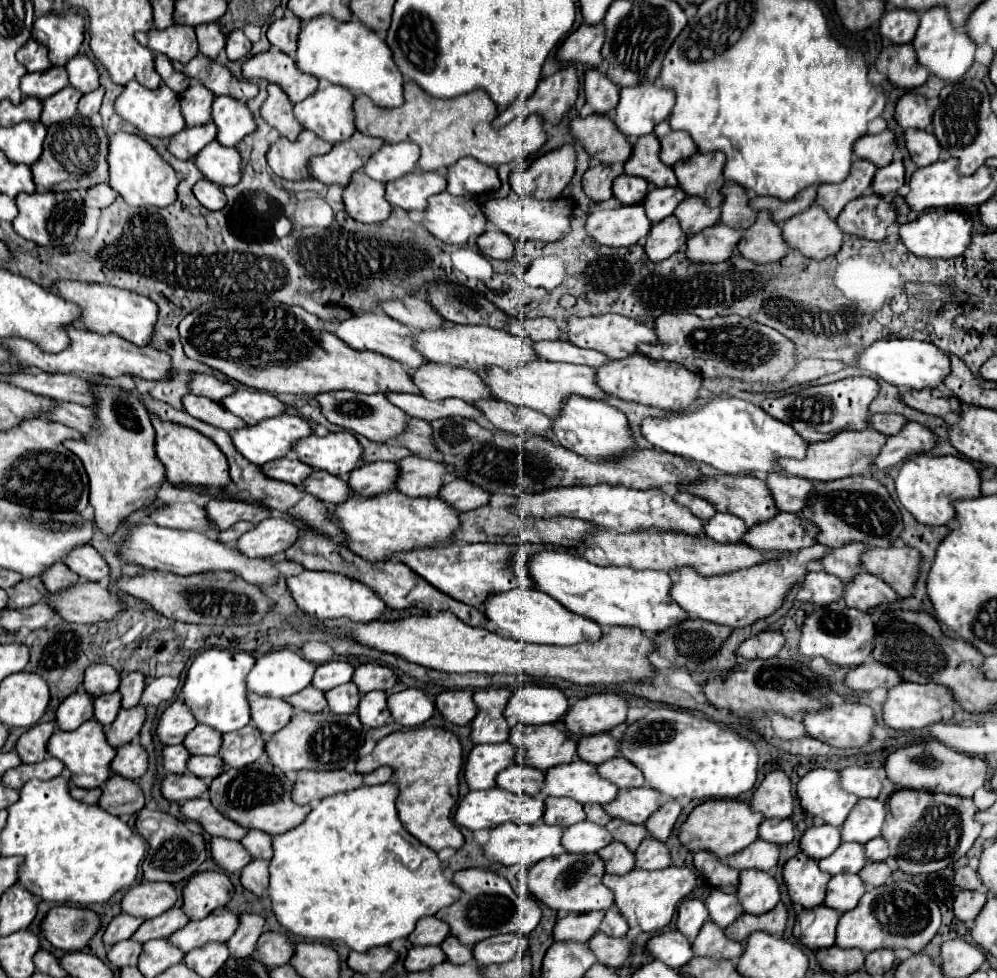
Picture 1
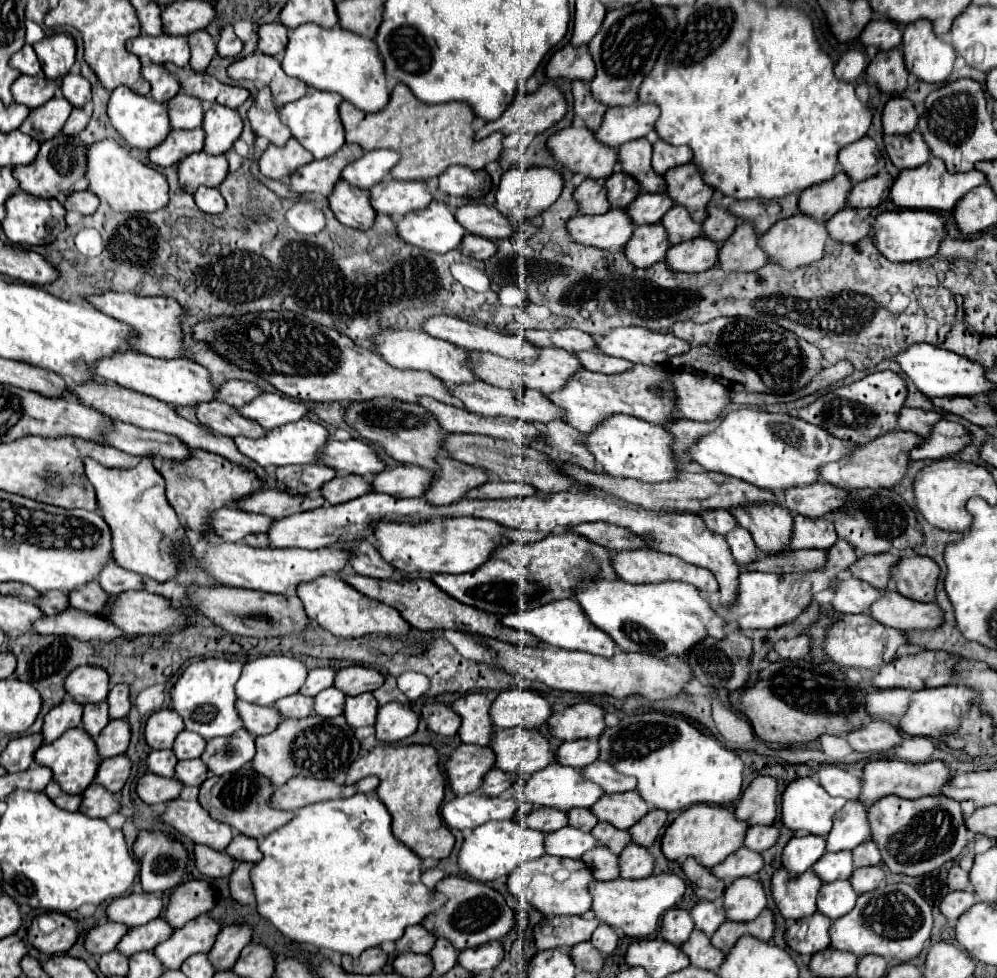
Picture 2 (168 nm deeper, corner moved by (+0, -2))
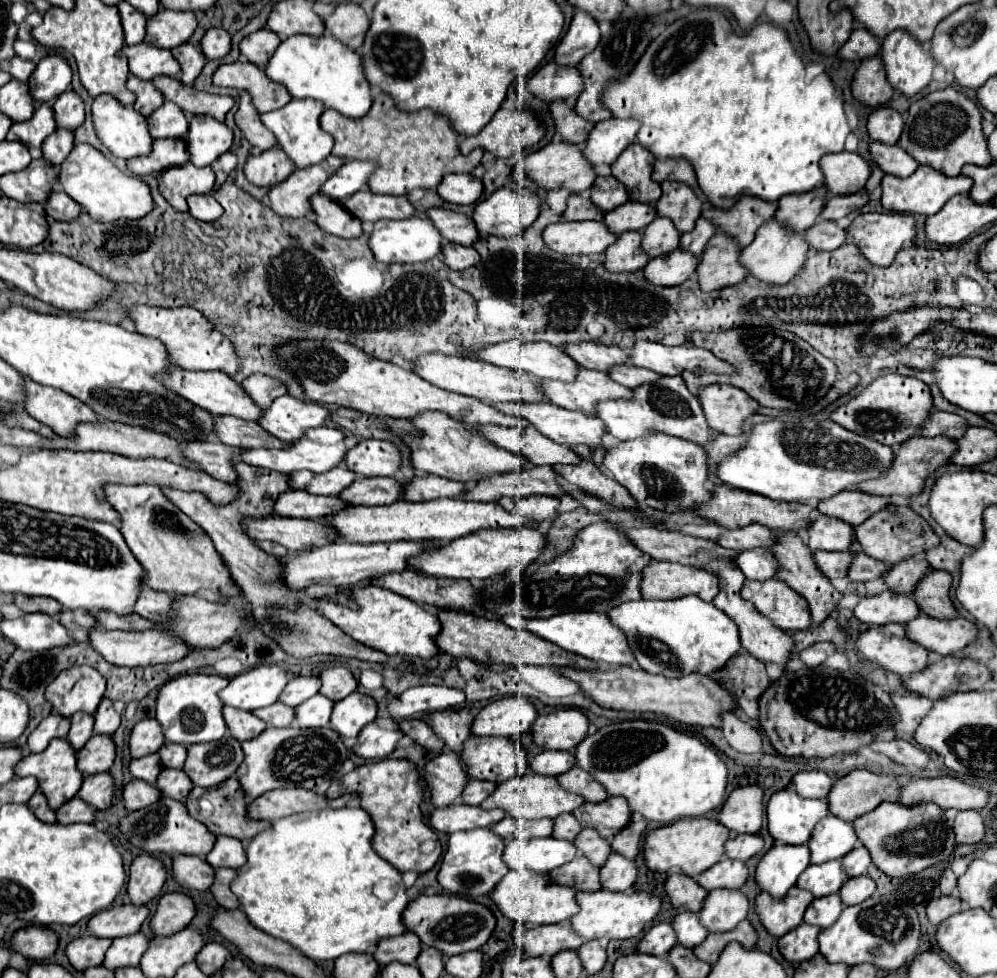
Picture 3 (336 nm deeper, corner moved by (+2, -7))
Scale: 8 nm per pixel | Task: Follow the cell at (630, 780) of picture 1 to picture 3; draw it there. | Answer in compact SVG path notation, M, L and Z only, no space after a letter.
M572 767L570 771L566 771L566 775L558 777L558 785L570 793L584 797L584 801L588 803L602 803L608 799L606 789L602 789L602 785L596 783L594 777L580 767Z

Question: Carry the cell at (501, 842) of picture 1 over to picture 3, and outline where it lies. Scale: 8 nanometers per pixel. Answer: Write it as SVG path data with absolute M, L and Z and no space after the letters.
M490 829L458 831L458 833L450 835L448 849L446 849L442 863L440 863L438 883L442 885L444 891L464 897L464 899L488 895L508 871L506 863L502 861L504 847L506 847L506 843L498 835L494 835Z

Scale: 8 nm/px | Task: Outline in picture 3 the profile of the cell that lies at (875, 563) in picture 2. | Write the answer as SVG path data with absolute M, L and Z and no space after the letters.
M904 559L898 565L890 567L890 571L884 575L886 585L894 591L894 593L902 593L902 595L912 595L914 587L918 585L918 579L922 579L922 575L930 573L930 563L928 561L918 561L918 559Z

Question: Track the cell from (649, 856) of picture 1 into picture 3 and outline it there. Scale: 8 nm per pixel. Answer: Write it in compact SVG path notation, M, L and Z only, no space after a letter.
M610 853L608 861L600 867L600 883L602 889L606 891L628 891L632 889L634 881L636 881L636 865L634 861L618 855L618 853Z

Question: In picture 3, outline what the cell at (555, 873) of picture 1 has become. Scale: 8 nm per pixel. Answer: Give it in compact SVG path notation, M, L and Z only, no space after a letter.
M508 871L506 877L494 887L490 893L490 899L496 903L496 907L512 919L513 927L521 923L528 928L540 925L562 923L568 921L570 915L578 913L578 903L574 899L576 891L572 887L560 887L550 881L546 873L534 873L534 871Z

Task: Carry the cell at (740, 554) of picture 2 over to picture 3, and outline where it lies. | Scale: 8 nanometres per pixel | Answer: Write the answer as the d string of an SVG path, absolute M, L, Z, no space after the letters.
M762 547L738 553L736 565L742 569L746 579L752 581L774 579L778 571L778 559L774 559L774 553L770 549L762 549Z

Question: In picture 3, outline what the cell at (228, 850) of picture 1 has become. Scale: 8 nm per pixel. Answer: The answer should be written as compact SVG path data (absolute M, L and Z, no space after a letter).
M174 855L172 857L172 877L182 887L206 891L214 881L214 869L200 857Z

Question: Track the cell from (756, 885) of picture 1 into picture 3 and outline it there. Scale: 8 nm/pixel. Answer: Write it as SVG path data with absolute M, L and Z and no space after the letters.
M714 889L698 913L700 923L710 933L732 931L748 915L748 899L738 889Z

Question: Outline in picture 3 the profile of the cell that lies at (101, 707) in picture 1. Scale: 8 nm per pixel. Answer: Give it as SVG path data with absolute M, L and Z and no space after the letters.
M74 713L72 719L70 719L70 723L72 723L72 727L70 727L66 739L78 751L94 735L94 717L88 715L88 713Z

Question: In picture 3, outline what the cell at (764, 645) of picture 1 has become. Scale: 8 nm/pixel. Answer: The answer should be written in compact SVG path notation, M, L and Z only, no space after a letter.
M816 643L804 651L798 653L798 659L802 663L806 663L808 667L818 667L826 661L828 655L832 655L836 651L836 645L834 643Z

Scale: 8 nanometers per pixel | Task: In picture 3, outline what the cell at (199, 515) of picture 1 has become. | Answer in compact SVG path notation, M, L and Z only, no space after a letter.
M280 515L268 519L244 519L244 531L252 539L268 539L290 551L324 547L324 543L342 541L342 537L322 521L304 521Z

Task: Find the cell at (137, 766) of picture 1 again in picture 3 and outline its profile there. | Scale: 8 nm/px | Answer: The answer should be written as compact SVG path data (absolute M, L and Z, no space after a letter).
M96 773L84 777L84 783L78 791L78 797L92 805L96 811L104 811L112 805L114 797L114 781L108 773Z

